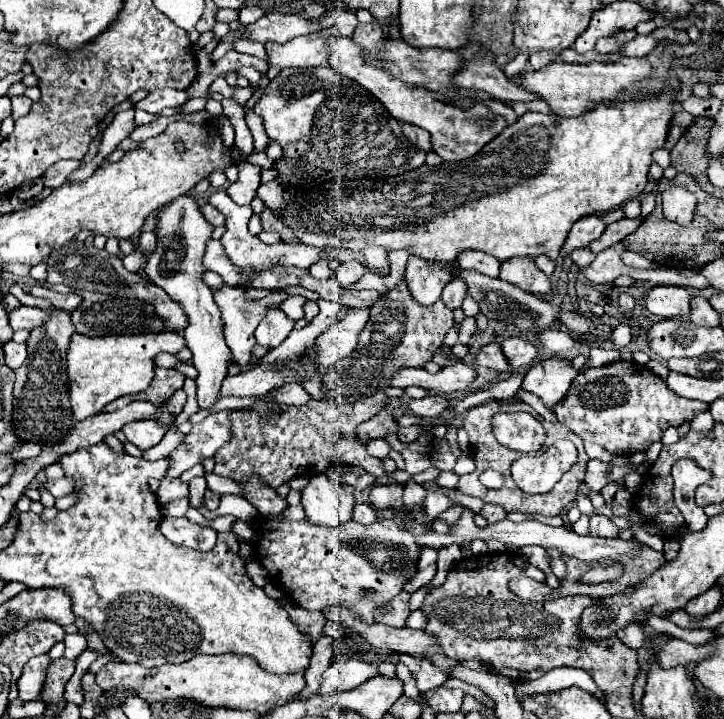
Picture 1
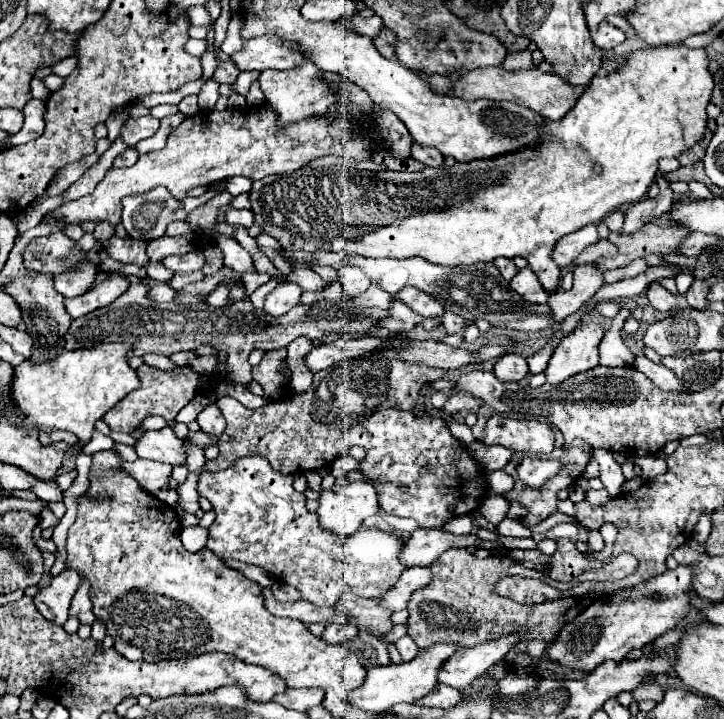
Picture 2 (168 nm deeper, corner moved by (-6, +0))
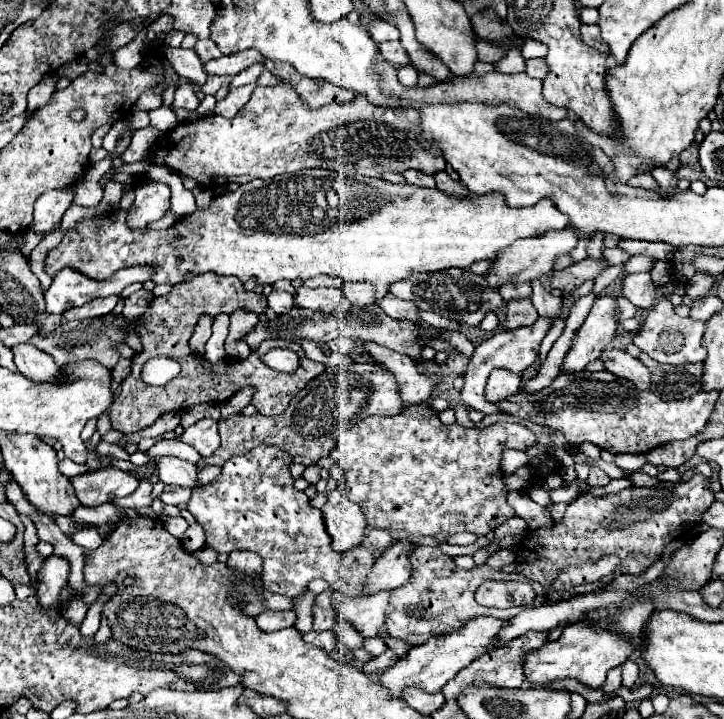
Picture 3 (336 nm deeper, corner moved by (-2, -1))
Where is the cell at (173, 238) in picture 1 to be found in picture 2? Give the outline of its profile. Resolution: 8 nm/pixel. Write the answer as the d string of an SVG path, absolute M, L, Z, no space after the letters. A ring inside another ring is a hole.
M210 404L198 414L198 424L200 424L200 430L208 436L220 436L226 428L226 420L222 420L222 414L218 412L216 404Z

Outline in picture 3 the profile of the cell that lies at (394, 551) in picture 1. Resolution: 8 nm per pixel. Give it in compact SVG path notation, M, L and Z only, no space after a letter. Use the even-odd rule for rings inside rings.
M260 445L242 457L232 457L224 463L222 473L208 485L192 491L192 499L188 501L188 511L196 517L196 521L206 531L206 547L218 553L230 553L234 549L254 551L262 557L262 583L268 591L280 593L286 597L300 595L312 579L324 579L334 591L356 597L362 595L362 585L370 575L374 565L374 555L370 549L358 545L358 549L350 549L346 553L336 553L330 541L330 535L324 529L322 513L310 505L306 493L294 489L294 479L290 475L292 457L282 453L278 447Z

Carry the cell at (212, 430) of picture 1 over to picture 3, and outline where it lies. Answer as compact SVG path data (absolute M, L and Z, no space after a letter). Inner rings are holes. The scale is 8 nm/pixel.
M112 465L92 473L76 475L70 481L76 489L76 497L80 499L80 503L92 507L102 505L114 497L128 497L140 485L138 477Z

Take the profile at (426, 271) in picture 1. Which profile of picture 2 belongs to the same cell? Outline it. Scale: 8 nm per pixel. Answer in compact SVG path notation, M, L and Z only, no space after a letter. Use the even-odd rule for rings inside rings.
M402 288L398 294L394 294L394 300L404 302L410 310L414 310L418 316L442 316L444 308L434 300L432 296L426 296L426 292L418 292L418 288Z

